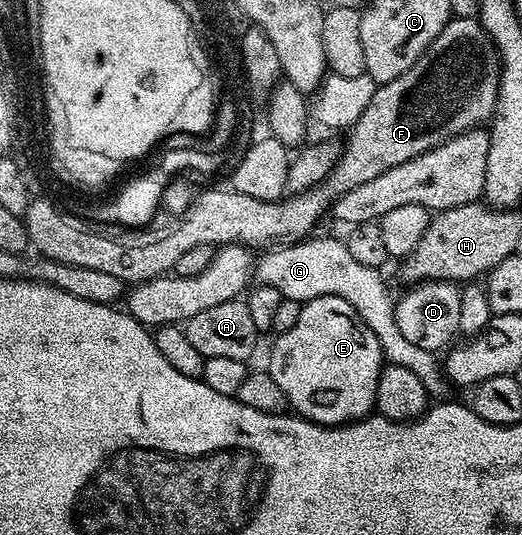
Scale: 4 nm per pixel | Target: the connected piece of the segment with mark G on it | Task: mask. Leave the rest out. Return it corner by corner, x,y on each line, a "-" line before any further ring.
307,237
292,245
281,245
276,249
269,249
265,255
256,260
255,279
258,284
268,285
279,289
281,296
287,299
314,299
315,297
343,297
359,317
375,333
375,337
381,346
381,354
389,363
403,365
403,369
411,369
419,381
428,384
432,379
441,379
443,375
443,363
434,352
422,349
407,341
403,337
399,325
395,322
395,295
389,292
385,284
382,272
371,265
363,265
351,257
351,249
340,238
317,239

